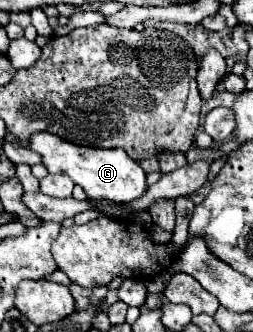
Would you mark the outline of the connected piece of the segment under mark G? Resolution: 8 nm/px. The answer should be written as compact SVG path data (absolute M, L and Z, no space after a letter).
M38 132L30 136L28 148L42 156L42 164L48 174L66 174L74 184L82 186L88 198L92 200L110 200L116 204L128 204L140 198L146 192L146 174L138 162L134 162L122 148L104 150L104 148L88 148L66 142L50 132Z

